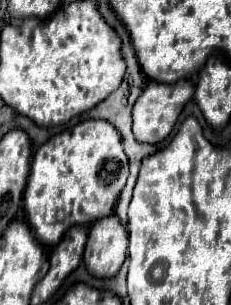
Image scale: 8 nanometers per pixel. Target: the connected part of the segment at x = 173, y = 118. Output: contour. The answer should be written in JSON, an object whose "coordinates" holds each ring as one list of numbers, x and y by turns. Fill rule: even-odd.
{"coordinates":[[179,80,175,84,149,82,147,90,143,90,143,94,139,96,139,102,135,102,135,110,133,110,133,134,135,134,137,142,143,142,143,144,163,142,171,134,183,106,193,98,193,92,195,92,195,88,189,80]]}

